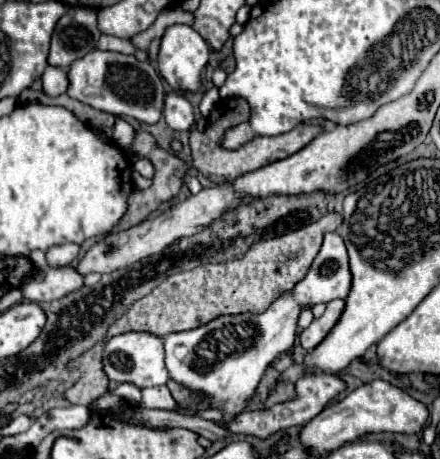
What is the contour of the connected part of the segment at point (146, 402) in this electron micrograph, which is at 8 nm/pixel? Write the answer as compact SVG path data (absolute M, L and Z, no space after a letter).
M155 386L155 388L145 388L143 390L143 400L141 404L145 408L161 408L161 410L179 410L175 398L171 396L167 386Z

